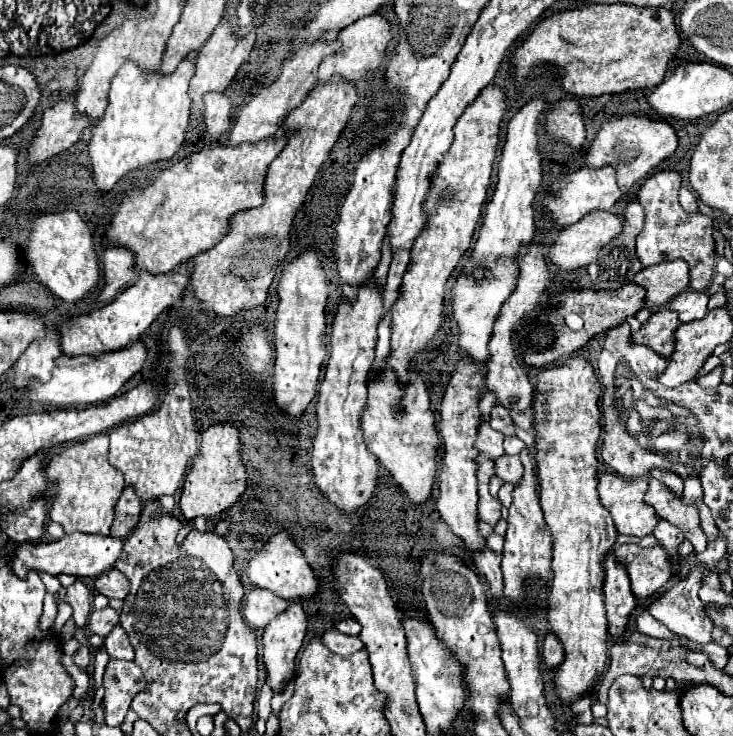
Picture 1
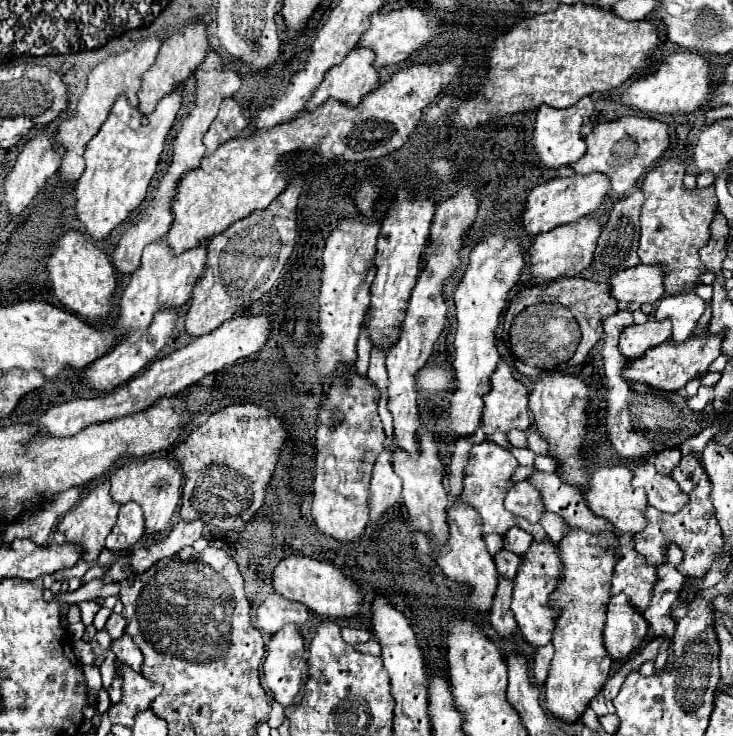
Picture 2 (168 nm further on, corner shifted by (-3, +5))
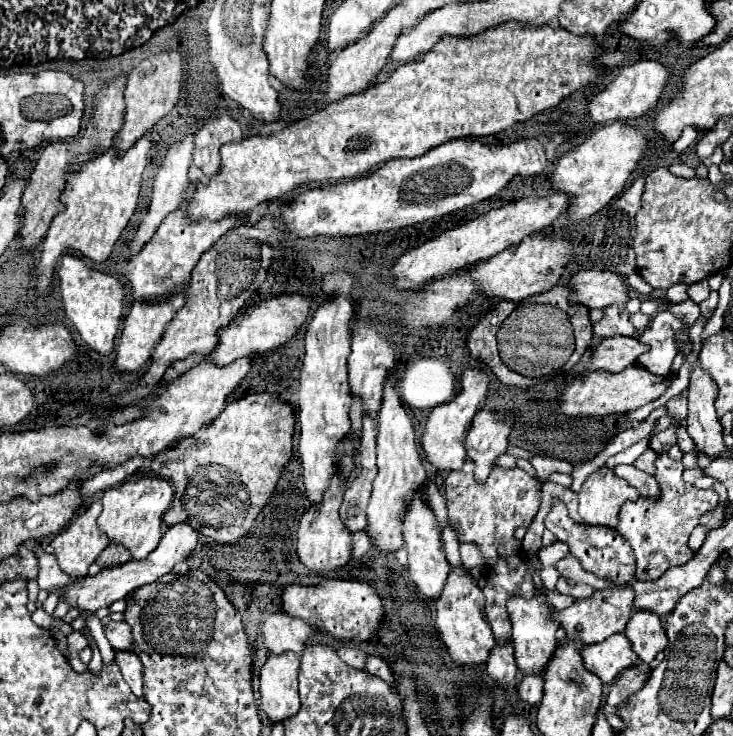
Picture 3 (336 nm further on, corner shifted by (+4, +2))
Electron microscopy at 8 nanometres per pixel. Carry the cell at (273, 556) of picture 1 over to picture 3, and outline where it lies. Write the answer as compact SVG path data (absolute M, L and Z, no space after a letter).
M323 579L317 587L289 585L283 589L283 607L291 617L299 617L311 627L325 631L339 641L371 641L385 621L385 609L377 591L361 581L345 581L345 579Z

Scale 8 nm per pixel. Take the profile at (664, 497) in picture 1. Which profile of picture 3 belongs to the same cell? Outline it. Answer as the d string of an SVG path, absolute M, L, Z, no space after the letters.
M619 465L613 469L615 475L619 475L621 479L625 479L631 487L635 487L643 497L655 497L659 495L659 485L655 481L653 475L647 475L639 469L635 469L633 465Z

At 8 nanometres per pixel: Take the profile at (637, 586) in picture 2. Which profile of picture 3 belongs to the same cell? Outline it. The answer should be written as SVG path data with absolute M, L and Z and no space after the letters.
M609 583L609 589L597 591L589 599L577 599L571 607L563 611L553 611L551 619L555 619L565 629L567 639L581 641L583 645L601 643L603 639L615 633L623 633L623 627L627 625L627 619L631 617L633 611L633 597L635 597L633 587L615 587L613 583Z

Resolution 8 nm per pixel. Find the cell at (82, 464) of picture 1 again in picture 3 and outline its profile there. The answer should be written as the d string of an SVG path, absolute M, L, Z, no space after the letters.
M95 501L85 513L81 513L73 523L57 533L51 541L53 555L63 573L69 577L85 577L89 567L109 545L107 535L99 531L97 517L101 513L101 501Z

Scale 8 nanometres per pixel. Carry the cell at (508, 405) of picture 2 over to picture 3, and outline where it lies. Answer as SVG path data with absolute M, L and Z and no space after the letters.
M483 409L475 415L473 425L465 439L467 459L475 463L475 481L485 483L495 459L505 453L511 427L491 409Z

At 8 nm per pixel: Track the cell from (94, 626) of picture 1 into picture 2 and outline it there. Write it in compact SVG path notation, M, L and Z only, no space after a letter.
M110 614L108 622L106 622L106 632L110 634L112 640L116 640L118 636L124 634L124 626L126 626L126 620L122 614Z

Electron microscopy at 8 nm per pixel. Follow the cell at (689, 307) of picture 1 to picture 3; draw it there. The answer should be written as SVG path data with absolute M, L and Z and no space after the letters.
M659 311L649 323L649 329L645 329L641 337L637 337L643 345L649 345L649 351L639 355L635 365L651 371L653 375L667 375L677 355L673 339L675 331L687 331L687 327L669 311Z

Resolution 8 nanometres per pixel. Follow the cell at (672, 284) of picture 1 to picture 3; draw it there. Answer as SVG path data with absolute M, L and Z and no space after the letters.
M579 271L575 275L571 275L569 279L569 287L571 287L571 305L581 303L587 309L603 309L611 303L627 303L629 301L629 287L625 283L625 279L621 275L609 275L609 271Z

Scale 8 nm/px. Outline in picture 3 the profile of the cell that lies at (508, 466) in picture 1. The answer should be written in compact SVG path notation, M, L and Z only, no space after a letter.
M555 501L553 513L549 513L545 519L545 527L563 543L569 545L571 555L575 555L581 563L581 567L601 579L607 579L615 585L629 585L635 579L635 555L631 551L631 545L615 531L609 527L599 527L599 525L575 525L571 517L567 515L567 509L563 503Z

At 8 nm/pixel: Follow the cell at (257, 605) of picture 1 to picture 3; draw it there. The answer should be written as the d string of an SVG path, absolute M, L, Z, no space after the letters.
M285 613L269 615L269 619L263 625L265 647L273 655L283 655L287 651L293 651L297 657L301 657L311 635L313 635L311 625L303 623L301 619L291 619Z

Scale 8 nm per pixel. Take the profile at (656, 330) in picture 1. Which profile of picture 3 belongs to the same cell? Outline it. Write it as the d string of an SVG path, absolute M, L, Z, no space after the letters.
M607 337L591 349L591 365L593 369L619 373L625 367L633 365L643 351L647 351L647 347L643 347L643 343L633 337Z

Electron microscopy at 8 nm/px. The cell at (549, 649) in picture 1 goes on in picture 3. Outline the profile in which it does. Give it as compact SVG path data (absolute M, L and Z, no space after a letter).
M531 675L531 677L523 677L521 683L517 685L517 693L519 697L529 703L529 705L539 705L541 703L541 695L543 695L543 679Z

